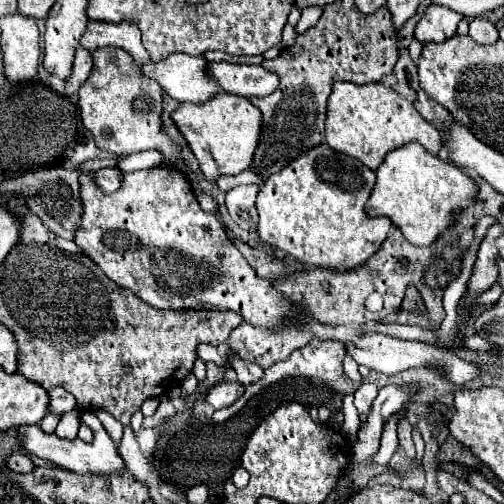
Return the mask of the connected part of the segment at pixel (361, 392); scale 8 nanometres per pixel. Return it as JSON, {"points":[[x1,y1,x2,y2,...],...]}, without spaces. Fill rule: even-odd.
{"points":[[362,381,362,385,354,393,354,405,356,405,356,409,358,409,360,415,368,415,368,411,372,409,372,401,376,399,376,395,378,395,378,387,374,383]]}

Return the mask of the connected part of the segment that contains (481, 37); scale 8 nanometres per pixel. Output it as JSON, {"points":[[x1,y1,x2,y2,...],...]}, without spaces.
{"points":[[474,17,470,19,470,37,480,45,490,45,498,41,498,29,492,21,484,17]]}

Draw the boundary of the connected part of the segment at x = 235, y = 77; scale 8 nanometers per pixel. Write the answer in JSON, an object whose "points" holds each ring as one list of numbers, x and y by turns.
{"points":[[212,61,206,65,206,73,226,93,242,97,266,97,278,85,278,77,266,71,262,65,236,65,226,61]]}

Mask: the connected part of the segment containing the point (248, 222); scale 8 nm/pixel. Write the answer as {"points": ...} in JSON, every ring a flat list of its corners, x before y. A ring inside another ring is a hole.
{"points":[[240,185,226,193,226,207,230,213,230,219,244,231,256,233,258,213,256,213,256,195,258,185]]}

